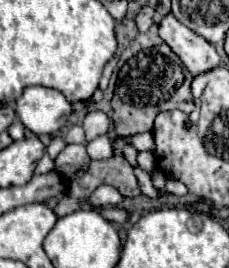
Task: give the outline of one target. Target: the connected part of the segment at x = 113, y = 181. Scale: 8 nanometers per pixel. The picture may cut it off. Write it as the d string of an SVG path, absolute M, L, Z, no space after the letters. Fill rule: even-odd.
M114 154L108 160L90 162L90 168L86 170L86 174L78 180L72 180L68 194L64 194L58 206L54 208L56 216L66 216L76 212L100 184L114 186L122 196L134 198L140 194L132 166L122 156Z

